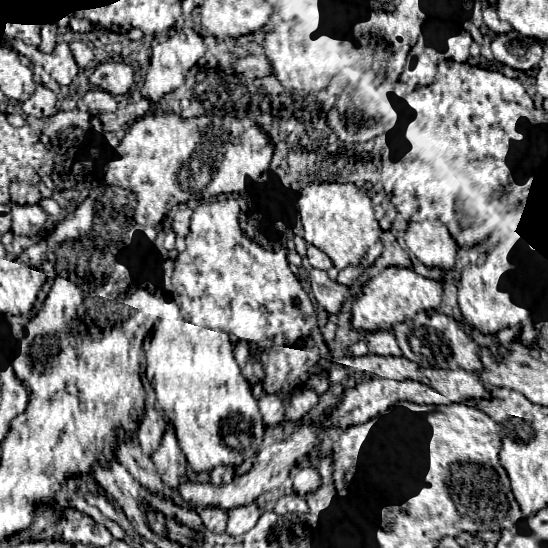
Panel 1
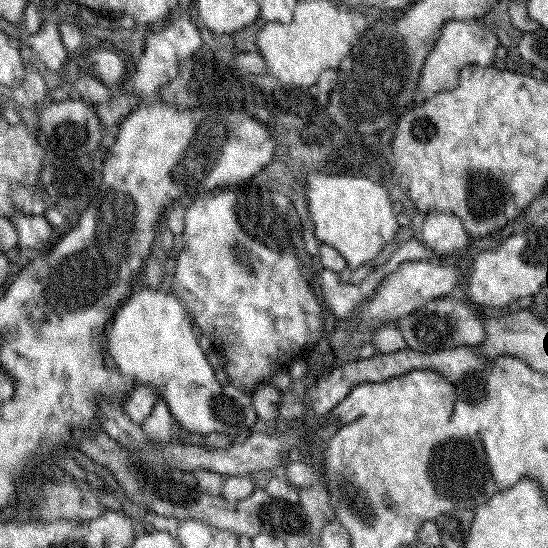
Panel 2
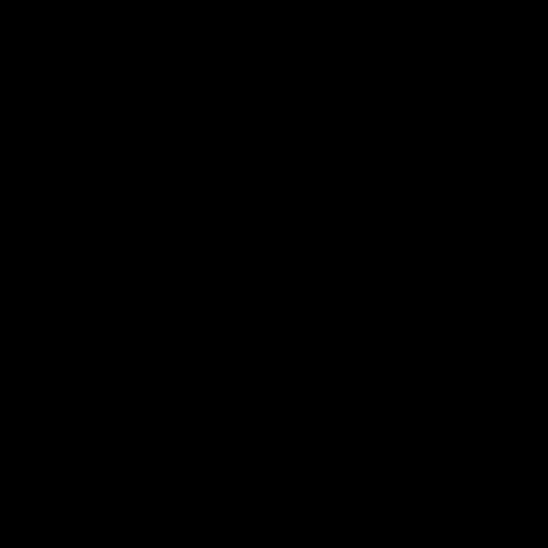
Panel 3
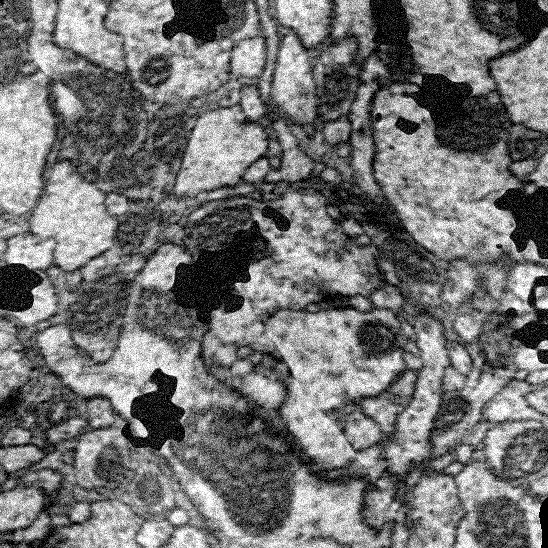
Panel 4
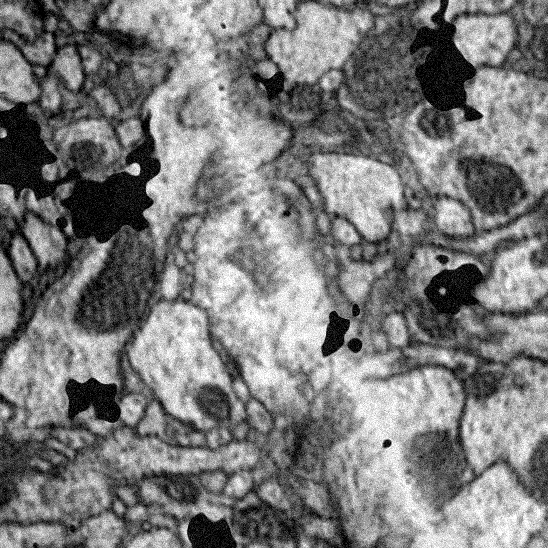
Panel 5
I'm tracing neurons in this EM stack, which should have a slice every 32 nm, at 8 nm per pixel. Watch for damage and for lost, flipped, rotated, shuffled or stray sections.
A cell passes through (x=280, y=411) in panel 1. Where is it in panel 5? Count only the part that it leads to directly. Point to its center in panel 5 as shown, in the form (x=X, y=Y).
(x=257, y=417)

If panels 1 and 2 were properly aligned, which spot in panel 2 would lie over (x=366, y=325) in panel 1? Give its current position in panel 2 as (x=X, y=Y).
(x=373, y=325)

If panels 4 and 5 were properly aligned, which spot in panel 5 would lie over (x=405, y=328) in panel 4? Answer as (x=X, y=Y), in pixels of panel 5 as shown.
(x=239, y=430)

